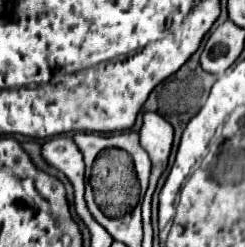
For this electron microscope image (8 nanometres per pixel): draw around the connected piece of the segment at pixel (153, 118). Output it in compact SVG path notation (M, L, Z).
M145 113L143 127L139 131L139 141L141 141L141 147L149 153L149 159L153 163L149 189L147 189L147 197L149 197L155 191L161 173L167 169L171 143L173 143L173 127L161 115Z

